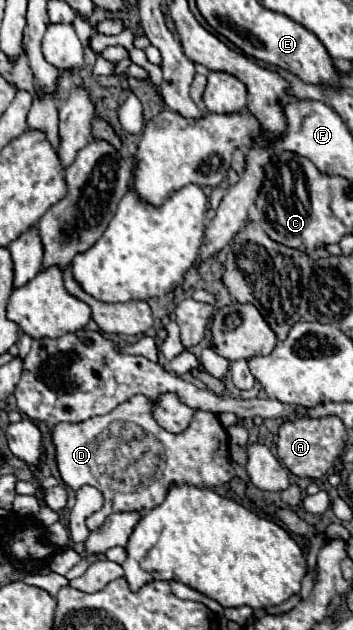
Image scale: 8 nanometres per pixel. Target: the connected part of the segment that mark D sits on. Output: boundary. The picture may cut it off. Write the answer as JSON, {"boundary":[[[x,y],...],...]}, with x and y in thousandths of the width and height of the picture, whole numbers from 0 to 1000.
{"boundary":[[[382,627],[297,660],[269,660],[224,673],[173,670],[150,683],[161,740],[178,765],[201,775],[229,775],[235,768],[280,775],[309,803],[246,822],[258,844],[275,841],[309,816],[405,816],[450,803],[473,771],[490,765],[609,775],[654,765],[666,756],[666,743],[649,730],[649,692],[603,654],[558,654],[518,689],[479,689],[428,663],[428,651],[428,635]]]}

